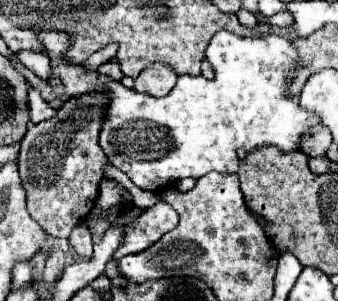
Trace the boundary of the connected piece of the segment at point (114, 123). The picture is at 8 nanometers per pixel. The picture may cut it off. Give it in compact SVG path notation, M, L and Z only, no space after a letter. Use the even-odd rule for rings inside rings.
M53 30L53 32L39 34L39 38L43 40L51 62L57 64L59 78L69 98L85 94L85 92L93 92L95 88L103 88L105 92L109 92L111 106L105 116L105 124L99 136L99 146L107 154L109 162L115 168L123 170L133 180L133 184L143 190L155 192L159 188L171 186L175 180L188 177L199 179L211 171L235 174L239 168L239 160L237 160L239 148L243 148L245 152L251 152L261 146L279 146L281 152L293 152L301 148L301 138L309 134L315 124L319 124L319 118L315 118L315 114L299 108L297 98L285 98L285 86L287 86L287 80L293 78L297 52L291 42L275 34L239 38L231 32L217 32L215 38L211 38L207 52L205 52L211 66L215 68L215 78L205 80L203 76L179 76L175 88L163 98L155 98L151 94L125 88L121 82L103 78L95 70L83 70L81 66L69 64L67 60L61 58L61 54L69 46L69 40L63 32Z

